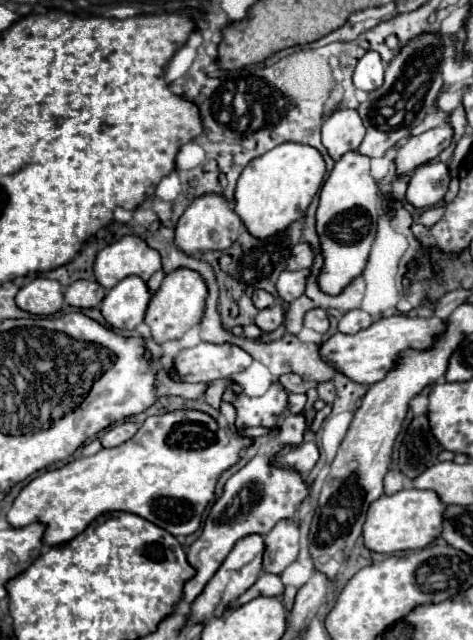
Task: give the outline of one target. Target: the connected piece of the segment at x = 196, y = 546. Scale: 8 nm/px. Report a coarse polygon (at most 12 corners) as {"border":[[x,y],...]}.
{"border":[[304,413],[280,423],[280,443],[234,473],[190,545],[190,605],[244,535],[294,517],[308,487],[270,467],[302,443]]}

